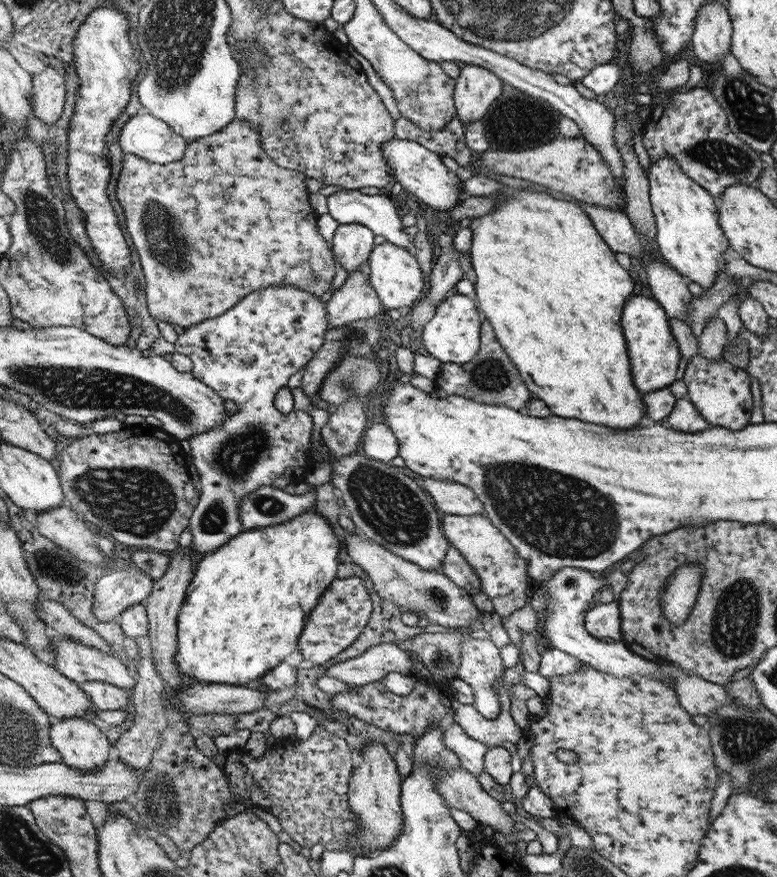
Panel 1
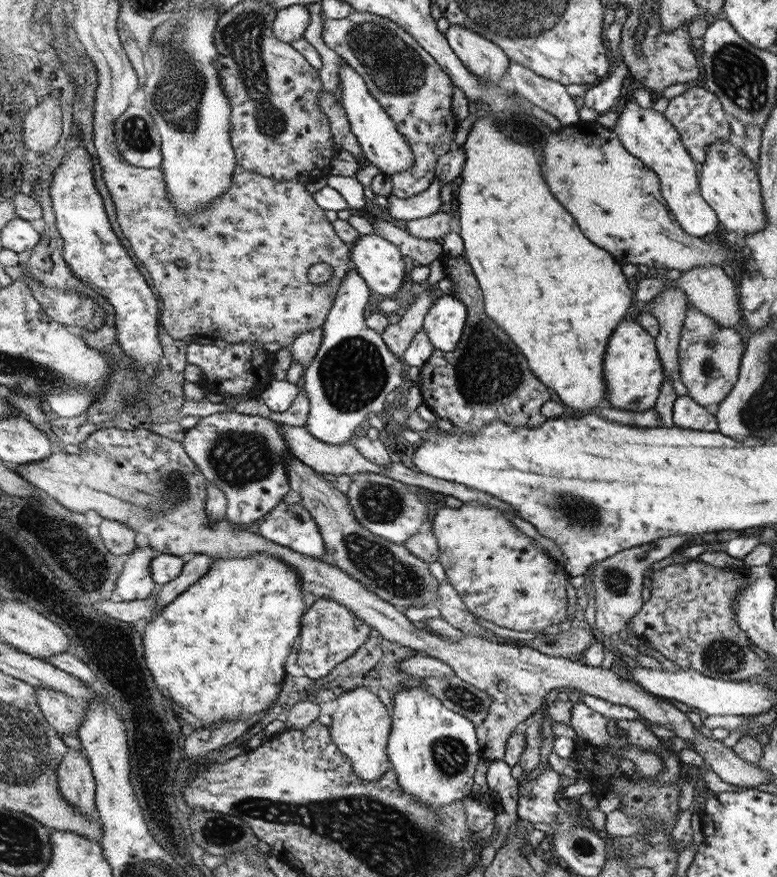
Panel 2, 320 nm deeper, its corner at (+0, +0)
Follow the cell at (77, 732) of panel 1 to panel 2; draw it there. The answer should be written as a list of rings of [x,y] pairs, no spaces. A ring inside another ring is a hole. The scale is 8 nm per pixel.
[[[37,688],[38,704],[58,734],[68,734],[85,721],[86,705],[58,690]]]

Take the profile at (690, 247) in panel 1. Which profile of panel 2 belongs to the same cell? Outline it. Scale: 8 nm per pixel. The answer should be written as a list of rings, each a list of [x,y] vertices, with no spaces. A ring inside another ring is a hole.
[[[629,101],[620,108],[620,116],[611,128],[621,138],[626,150],[659,176],[662,196],[670,212],[674,213],[687,233],[701,238],[712,234],[718,228],[717,214],[705,198],[700,196],[701,188],[698,188],[696,164],[690,158],[681,134],[664,113],[652,108],[642,108],[638,103]]]

